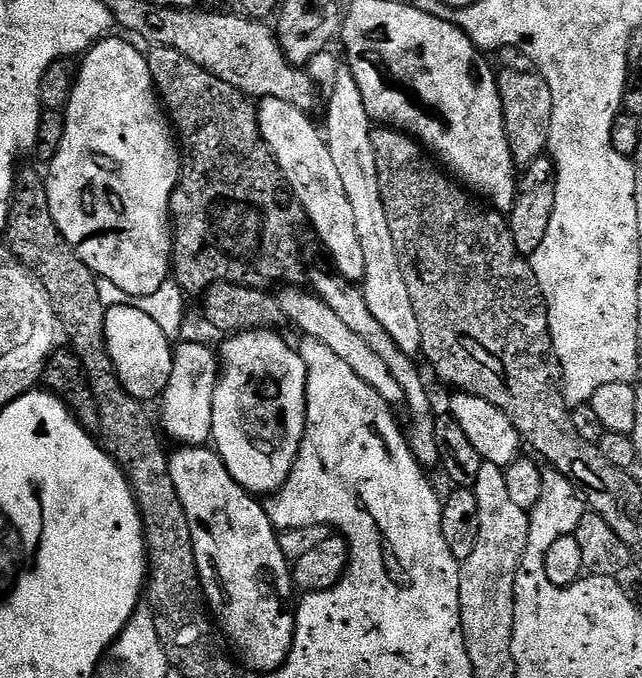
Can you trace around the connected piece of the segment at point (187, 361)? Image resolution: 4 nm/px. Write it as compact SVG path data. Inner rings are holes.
M184 344L175 349L173 370L162 393L164 413L158 416L162 432L180 446L204 446L212 440L212 417L216 403L216 385L222 376L222 364L204 344Z

